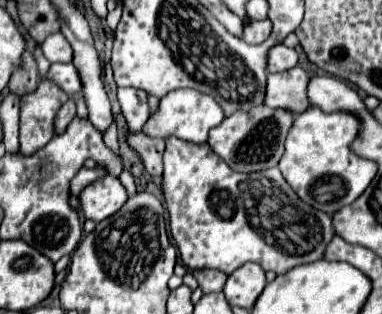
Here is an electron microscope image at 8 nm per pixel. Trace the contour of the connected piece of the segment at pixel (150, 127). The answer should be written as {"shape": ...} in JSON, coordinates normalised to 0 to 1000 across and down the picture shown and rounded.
{"shape":[[[471,280],[461,293],[440,293],[440,306],[429,306],[419,318],[414,357],[387,376],[372,420],[382,433],[408,433],[408,439],[461,433],[471,446],[529,459],[529,452],[545,446],[545,420],[555,408],[565,408],[581,382],[586,382],[586,350],[576,344],[576,331],[555,306],[524,299],[524,293],[503,287],[503,280]]]}

